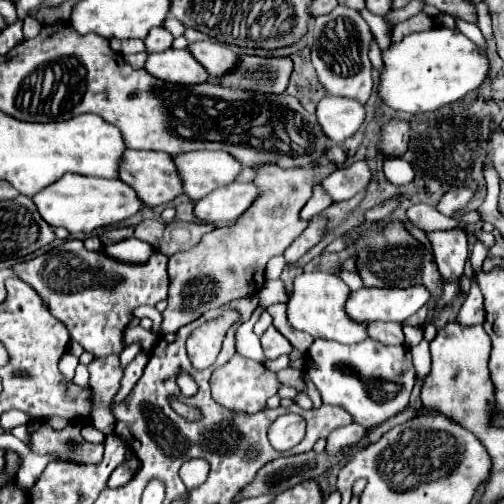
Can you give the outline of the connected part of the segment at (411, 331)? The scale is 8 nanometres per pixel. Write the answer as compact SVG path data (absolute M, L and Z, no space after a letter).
M404 326L404 336L406 336L404 346L406 346L406 348L412 348L412 346L420 344L420 340L422 340L422 328L416 328L416 326Z

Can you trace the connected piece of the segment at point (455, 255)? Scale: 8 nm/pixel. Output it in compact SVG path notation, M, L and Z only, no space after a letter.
M464 228L436 230L436 232L428 232L428 240L432 244L434 262L438 264L438 270L446 280L444 298L440 300L440 306L436 306L436 312L438 312L458 296L458 288L456 288L458 278L462 276L464 264L468 258L466 232L464 232Z

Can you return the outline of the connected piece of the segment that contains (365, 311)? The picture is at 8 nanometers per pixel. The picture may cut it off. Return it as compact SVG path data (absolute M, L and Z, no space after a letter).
M424 286L408 290L362 288L350 292L344 310L358 324L368 324L378 320L404 322L406 318L416 314L428 302L428 298L430 294L424 290Z

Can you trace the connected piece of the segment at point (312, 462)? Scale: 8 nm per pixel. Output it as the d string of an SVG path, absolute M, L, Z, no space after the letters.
M308 452L308 454L272 460L262 470L258 470L256 480L252 482L252 486L248 486L248 490L244 490L244 494L240 494L240 498L270 494L270 492L280 494L300 482L312 480L316 476L324 476L324 470L334 466L338 460L340 456L326 458L326 452L322 454Z

